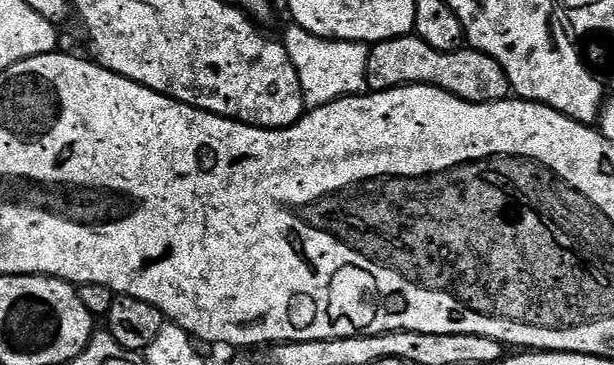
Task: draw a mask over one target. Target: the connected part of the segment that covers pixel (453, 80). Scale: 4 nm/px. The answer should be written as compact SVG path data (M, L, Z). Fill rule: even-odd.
M415 33L372 44L367 61L367 81L370 92L414 85L438 87L468 103L502 103L511 95L507 73L503 73L499 61L495 61L490 55L472 49L431 49L431 45L427 45L427 41L423 41Z

